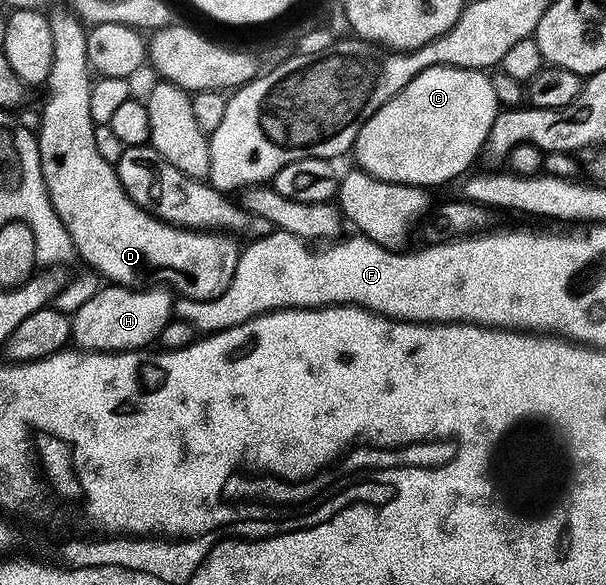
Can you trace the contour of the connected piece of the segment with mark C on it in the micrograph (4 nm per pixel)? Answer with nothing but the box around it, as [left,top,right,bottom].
[351,68,498,190]

